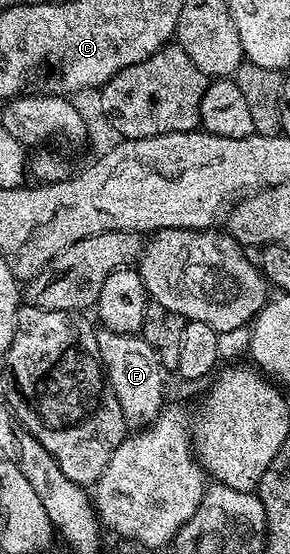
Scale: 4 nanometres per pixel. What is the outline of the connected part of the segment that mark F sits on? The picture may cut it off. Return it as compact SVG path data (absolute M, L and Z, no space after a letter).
M109 326L98 332L98 349L102 355L102 364L106 367L106 379L116 394L116 402L120 402L120 410L126 419L127 429L147 428L158 419L167 403L166 384L162 381L164 365L158 350L140 334L116 332Z

